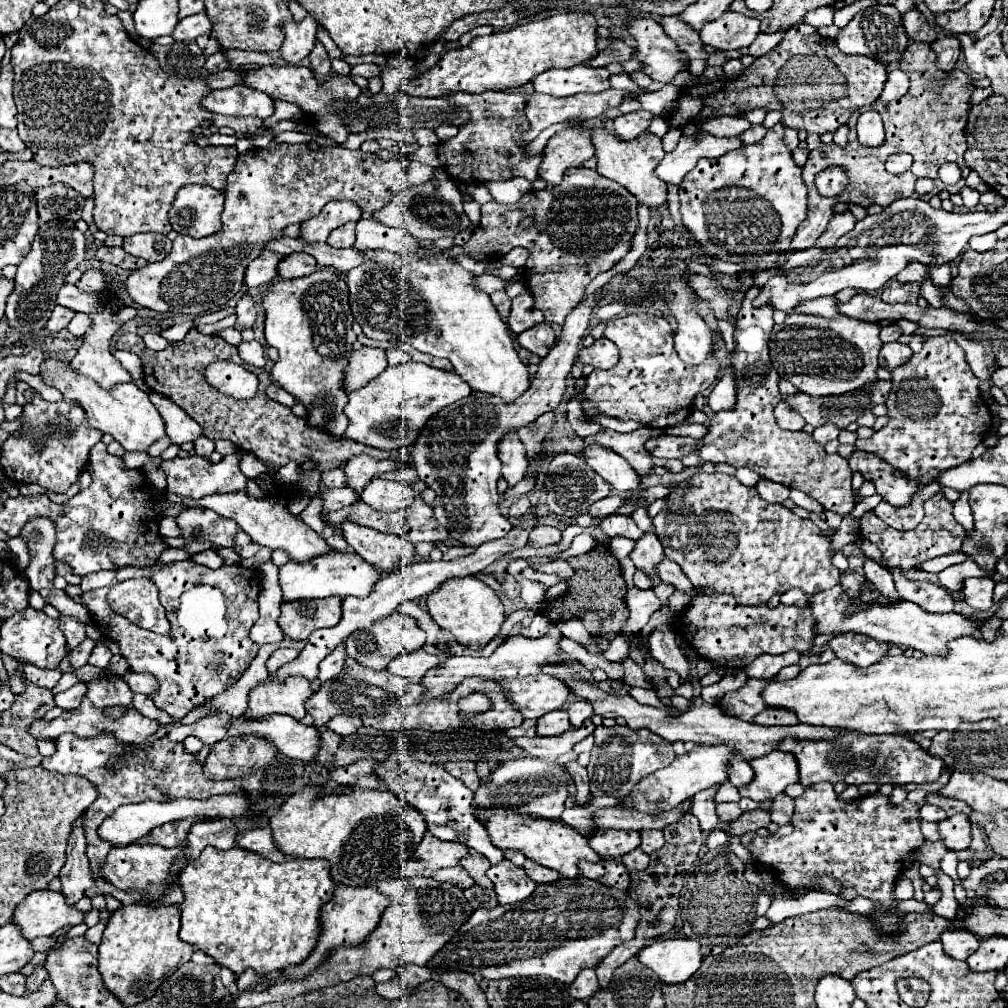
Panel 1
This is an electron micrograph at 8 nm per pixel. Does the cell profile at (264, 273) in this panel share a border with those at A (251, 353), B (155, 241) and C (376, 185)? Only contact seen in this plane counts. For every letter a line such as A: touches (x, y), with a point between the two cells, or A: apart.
A: apart
B: apart
C: touches (248, 263)

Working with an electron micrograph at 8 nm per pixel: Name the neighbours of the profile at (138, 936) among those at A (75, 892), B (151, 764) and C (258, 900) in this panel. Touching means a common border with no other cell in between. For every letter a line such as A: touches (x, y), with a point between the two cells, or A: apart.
A: apart
B: touches (137, 901)
C: touches (179, 930)

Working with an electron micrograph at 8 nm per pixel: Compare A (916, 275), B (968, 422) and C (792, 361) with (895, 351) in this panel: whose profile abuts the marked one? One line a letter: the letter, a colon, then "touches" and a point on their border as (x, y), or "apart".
A: apart
B: touches (902, 363)
C: touches (878, 355)

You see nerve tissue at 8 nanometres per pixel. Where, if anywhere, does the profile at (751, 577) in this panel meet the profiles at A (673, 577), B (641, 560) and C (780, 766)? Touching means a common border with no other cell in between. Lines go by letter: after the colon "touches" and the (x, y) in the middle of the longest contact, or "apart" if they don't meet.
A: touches (683, 572)
B: touches (660, 542)
C: apart

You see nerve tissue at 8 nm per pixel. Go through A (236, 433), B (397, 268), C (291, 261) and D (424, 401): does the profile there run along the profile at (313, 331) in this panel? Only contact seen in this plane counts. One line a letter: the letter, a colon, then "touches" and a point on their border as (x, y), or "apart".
A: touches (322, 430)
B: touches (348, 297)
C: touches (300, 276)
D: touches (346, 414)

